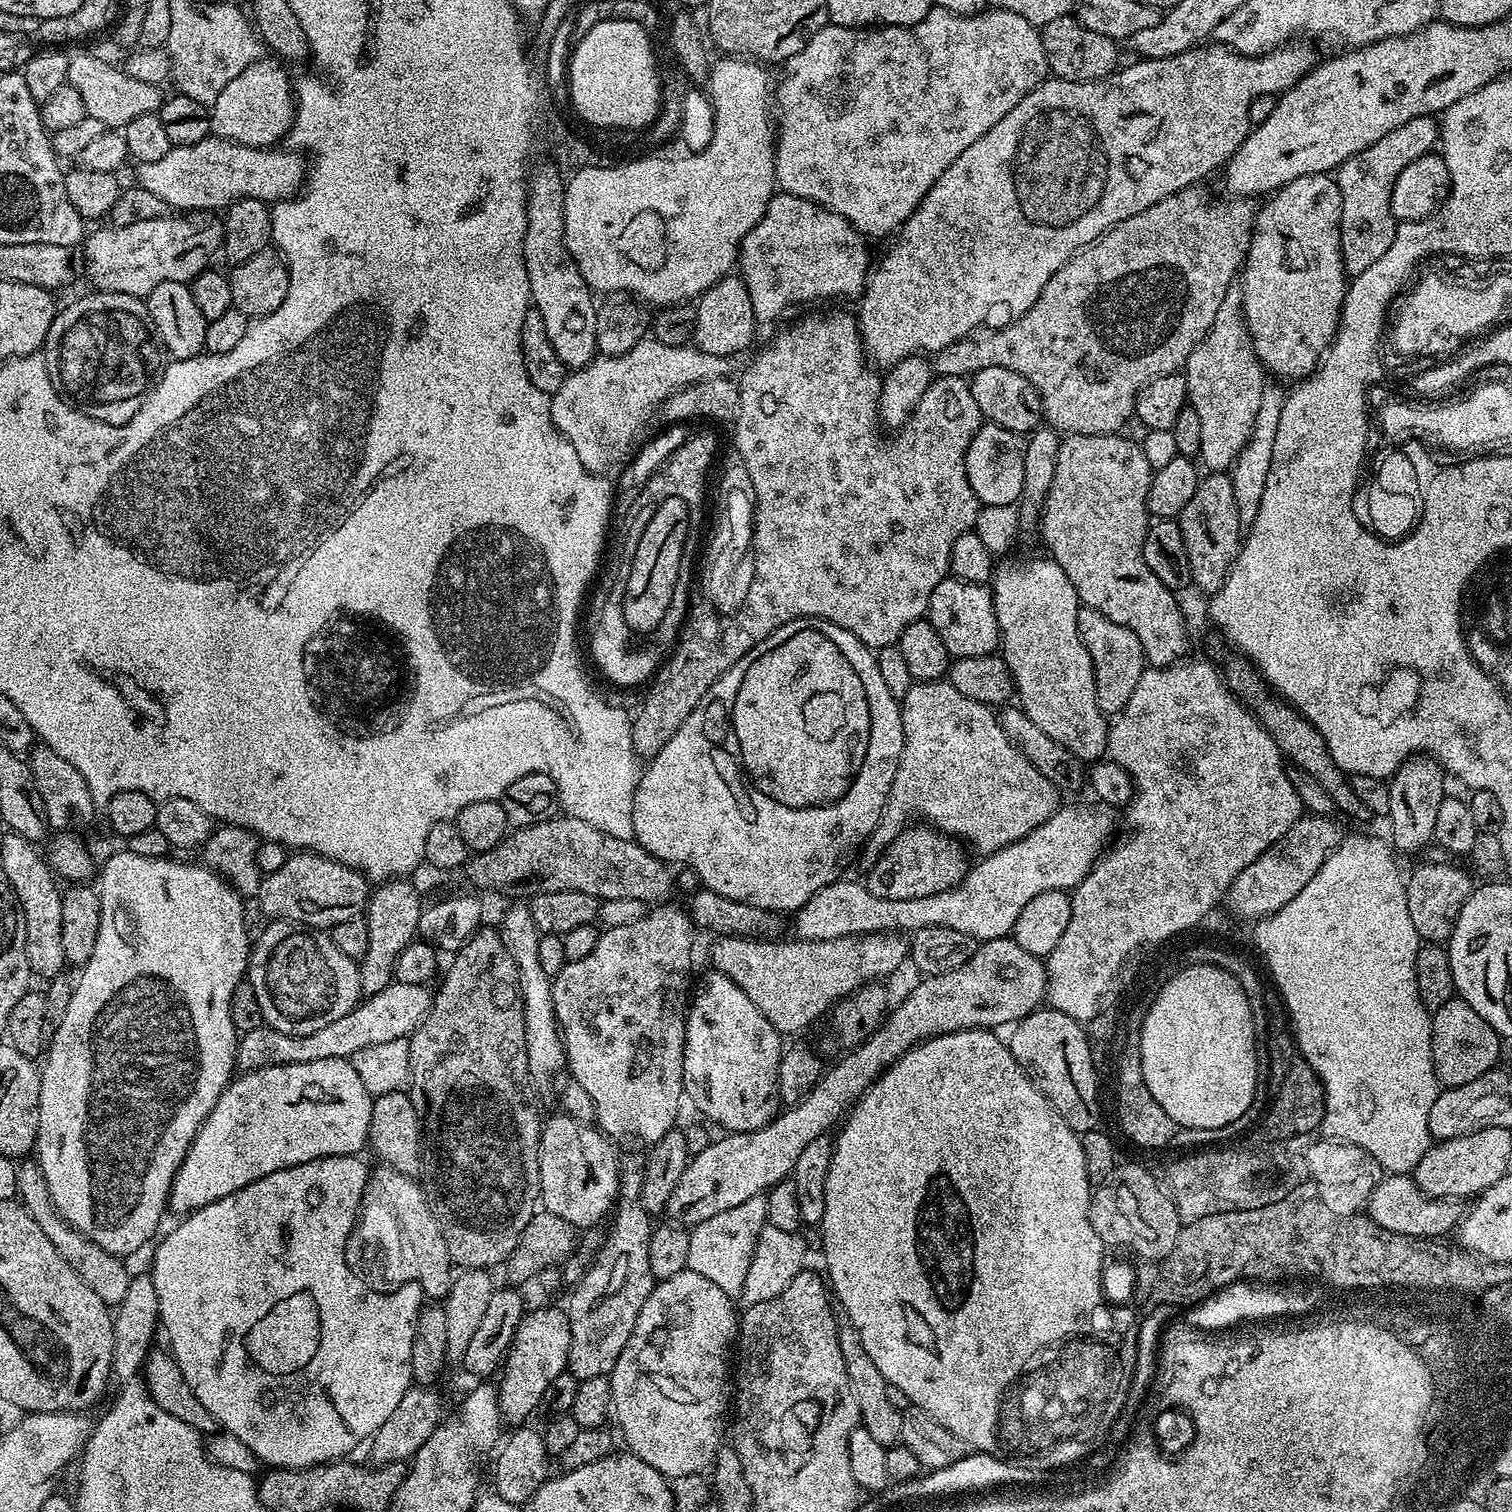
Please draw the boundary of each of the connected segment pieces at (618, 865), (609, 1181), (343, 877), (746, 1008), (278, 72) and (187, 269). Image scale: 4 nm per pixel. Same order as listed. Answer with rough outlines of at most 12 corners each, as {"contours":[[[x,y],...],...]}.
{"contours":[[[567,814],[509,831],[464,880],[664,902],[669,865]],[[599,1127],[540,1129],[543,1211],[577,1230],[613,1211],[620,1166]],[[296,850],[254,897],[269,921],[317,930],[360,916],[370,881]],[[709,971],[684,1021],[687,1099],[725,1133],[770,1124],[781,1033]],[[254,61],[210,106],[213,137],[279,145],[296,117],[283,63]],[[211,211],[105,226],[83,241],[102,292],[188,284],[221,251]]]}

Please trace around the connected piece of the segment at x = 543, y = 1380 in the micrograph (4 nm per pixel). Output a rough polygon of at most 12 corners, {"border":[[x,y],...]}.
{"border":[[563,1307],[525,1311],[498,1380],[523,1425],[567,1369]]}

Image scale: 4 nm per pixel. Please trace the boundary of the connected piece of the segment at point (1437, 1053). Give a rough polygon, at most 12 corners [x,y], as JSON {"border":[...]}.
{"border":[[1465,1000],[1431,1013],[1444,1088],[1497,1067],[1502,1037]]}

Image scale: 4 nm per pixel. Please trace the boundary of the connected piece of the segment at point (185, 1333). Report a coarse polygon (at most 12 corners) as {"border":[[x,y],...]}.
{"border":[[359,1155],[266,1174],[152,1256],[167,1347],[269,1469],[343,1461],[414,1384],[368,1296]]}

